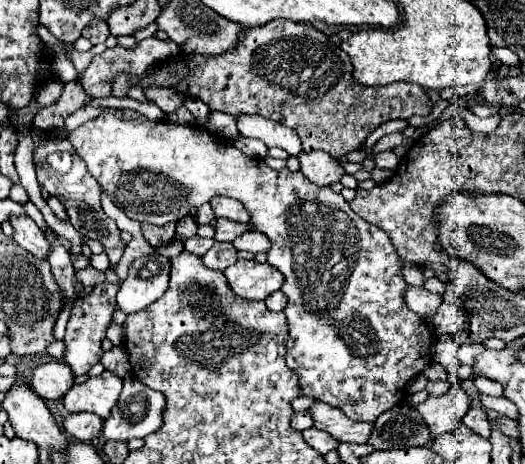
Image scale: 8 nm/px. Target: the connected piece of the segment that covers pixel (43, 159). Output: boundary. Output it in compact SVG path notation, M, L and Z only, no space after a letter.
M49 139L49 141L45 141L45 143L41 143L41 145L37 145L37 147L33 149L33 161L35 161L35 171L37 171L37 181L39 181L39 185L41 185L49 195L57 197L57 199L63 203L63 207L65 207L65 211L67 211L67 215L69 215L69 219L71 219L71 225L73 225L81 235L87 235L89 239L97 239L97 241L103 243L109 261L115 265L115 263L121 259L123 251L125 251L125 243L121 241L121 231L117 229L115 221L111 221L111 219L105 215L105 211L101 209L101 185L89 175L89 171L87 171L87 167L85 167L85 161L83 161L81 157L79 157L79 159L73 159L73 167L71 167L69 173L65 173L65 175L63 175L63 173L57 173L57 171L51 169L51 165L47 163L47 157L49 157L53 151L57 151L57 149L67 149L67 147L71 147L67 139L65 139L65 141Z

